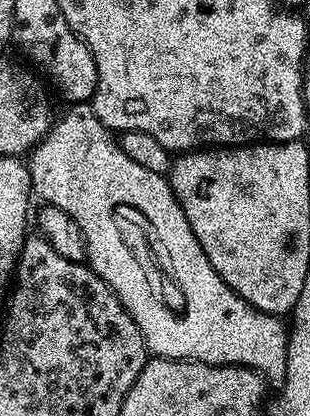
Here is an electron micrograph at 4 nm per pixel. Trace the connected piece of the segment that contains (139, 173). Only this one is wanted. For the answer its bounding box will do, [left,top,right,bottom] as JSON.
[27,104,289,387]

